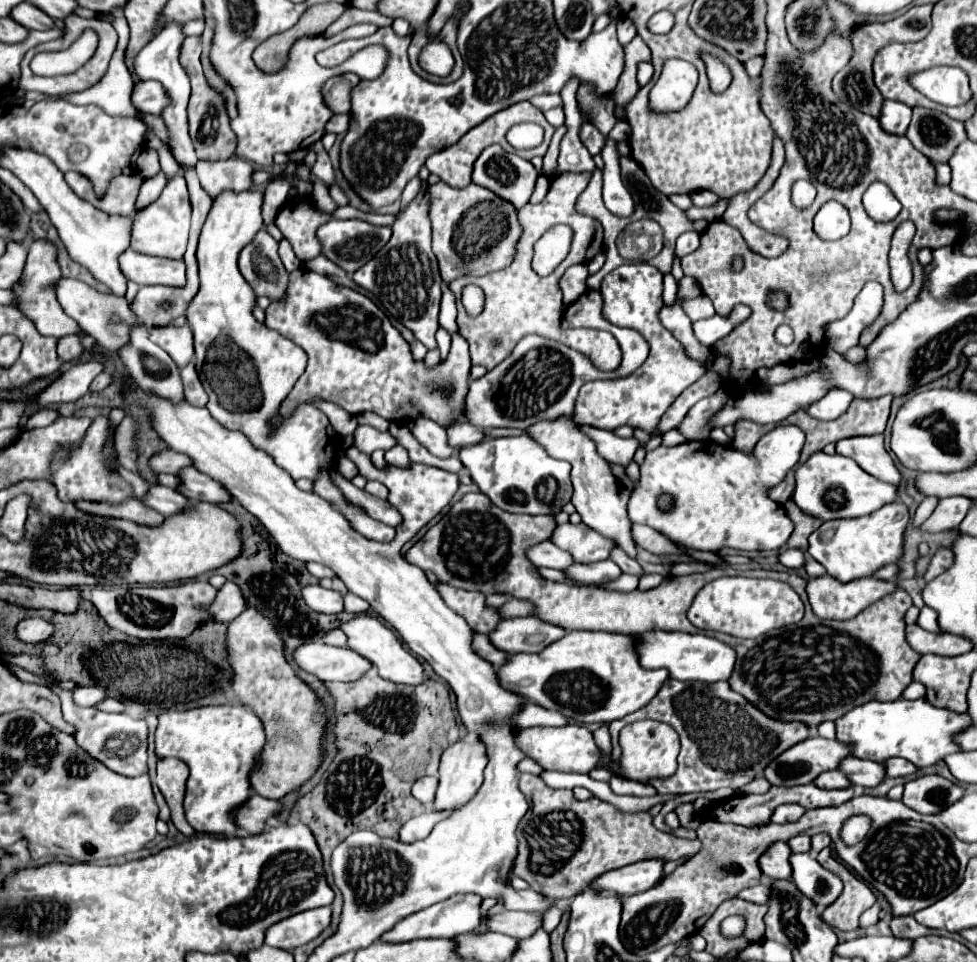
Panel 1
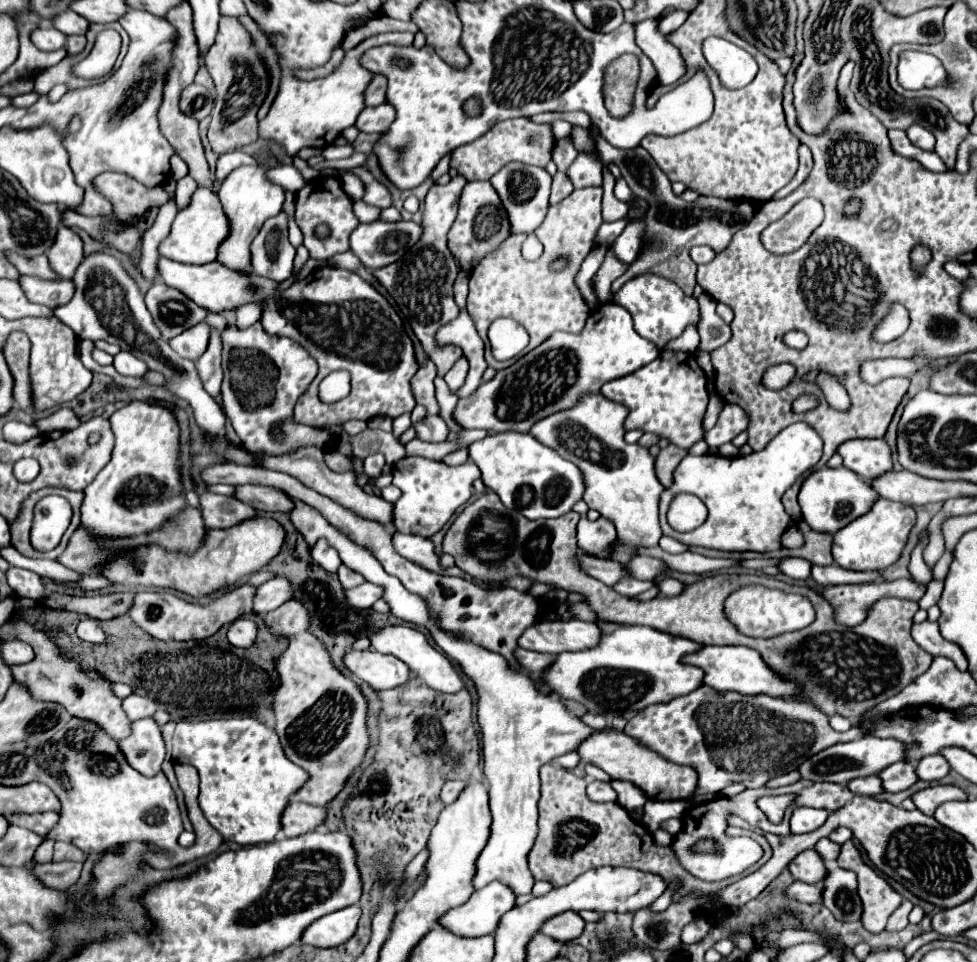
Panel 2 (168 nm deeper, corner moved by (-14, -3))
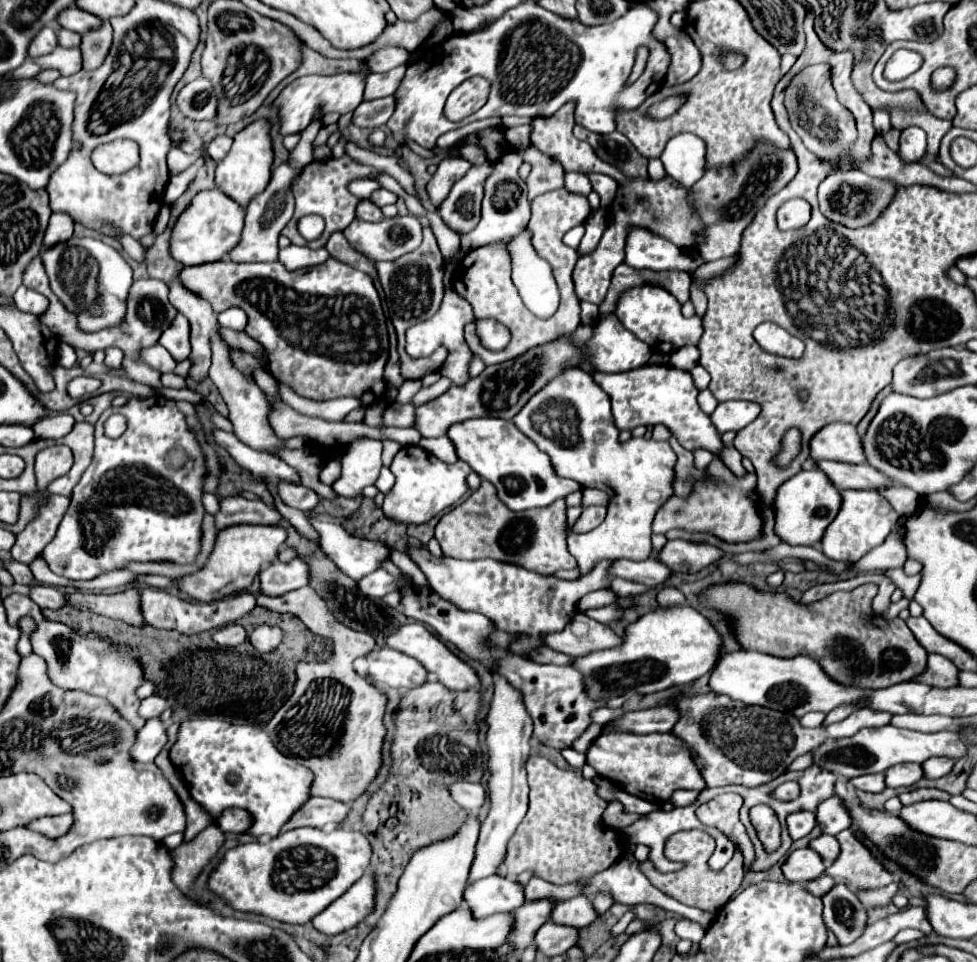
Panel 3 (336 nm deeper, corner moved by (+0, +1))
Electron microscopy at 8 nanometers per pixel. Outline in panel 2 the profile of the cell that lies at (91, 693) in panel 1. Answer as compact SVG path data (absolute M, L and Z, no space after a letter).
M128 696L124 698L124 710L130 716L130 720L142 720L142 718L152 718L154 712L158 710L158 702L150 700L150 698L142 698L142 696Z

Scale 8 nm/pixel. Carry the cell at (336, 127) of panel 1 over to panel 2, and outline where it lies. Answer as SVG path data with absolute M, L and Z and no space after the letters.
M382 104L374 108L364 108L364 112L356 120L356 128L360 132L388 132L392 120L396 118L396 110L392 104Z

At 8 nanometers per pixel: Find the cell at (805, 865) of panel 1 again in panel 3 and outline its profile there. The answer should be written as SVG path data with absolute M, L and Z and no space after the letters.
M838 882L824 896L824 924L836 934L838 944L852 944L866 928L866 912L860 900Z

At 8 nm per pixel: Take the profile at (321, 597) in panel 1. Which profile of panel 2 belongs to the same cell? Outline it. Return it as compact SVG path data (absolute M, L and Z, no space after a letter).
M364 582L364 584L360 584L360 586L352 588L352 590L348 590L348 592L346 592L346 600L348 600L350 606L370 608L376 600L382 598L382 594L384 594L384 590L382 590L380 586Z

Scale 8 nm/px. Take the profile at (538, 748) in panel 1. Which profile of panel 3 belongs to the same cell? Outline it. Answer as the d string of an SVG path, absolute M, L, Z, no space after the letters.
M668 732L668 734L600 734L588 748L586 762L598 772L598 776L614 782L618 788L648 802L664 804L680 790L704 790L706 784L692 754Z

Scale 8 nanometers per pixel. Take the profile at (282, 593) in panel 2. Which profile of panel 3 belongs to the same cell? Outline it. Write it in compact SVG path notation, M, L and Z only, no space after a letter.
M294 558L290 562L274 562L260 572L260 594L282 596L290 590L306 586L308 568L306 562Z

